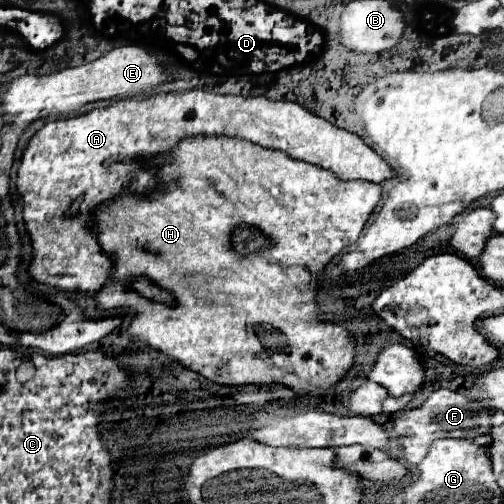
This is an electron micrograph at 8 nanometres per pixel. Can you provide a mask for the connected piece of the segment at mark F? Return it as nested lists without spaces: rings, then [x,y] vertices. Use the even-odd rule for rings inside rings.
[[[436,390],[428,396],[422,408],[404,410],[392,420],[392,432],[398,436],[398,442],[404,450],[404,462],[418,464],[432,444],[438,438],[474,438],[482,434],[490,434],[492,430],[492,414],[484,406],[480,398],[466,398],[452,390]]]

